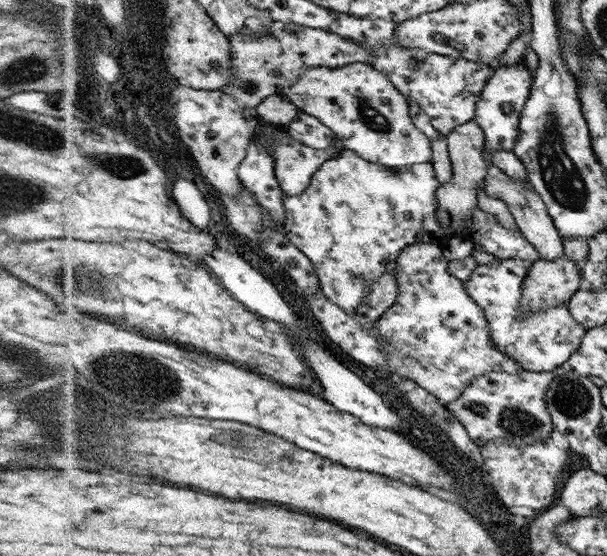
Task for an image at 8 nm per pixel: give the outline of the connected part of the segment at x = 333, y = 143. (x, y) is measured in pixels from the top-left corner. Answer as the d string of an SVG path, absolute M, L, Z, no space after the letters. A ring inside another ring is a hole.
M300 112L300 116L287 126L296 140L307 144L315 149L337 148L337 152L343 150L341 143L337 139L335 132L332 132L327 126L321 123L310 113Z

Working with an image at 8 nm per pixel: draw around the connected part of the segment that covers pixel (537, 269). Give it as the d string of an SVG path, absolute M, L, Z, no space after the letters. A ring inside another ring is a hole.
M564 256L556 261L529 262L530 274L524 286L521 314L529 310L552 308L570 297L580 288L581 267Z

